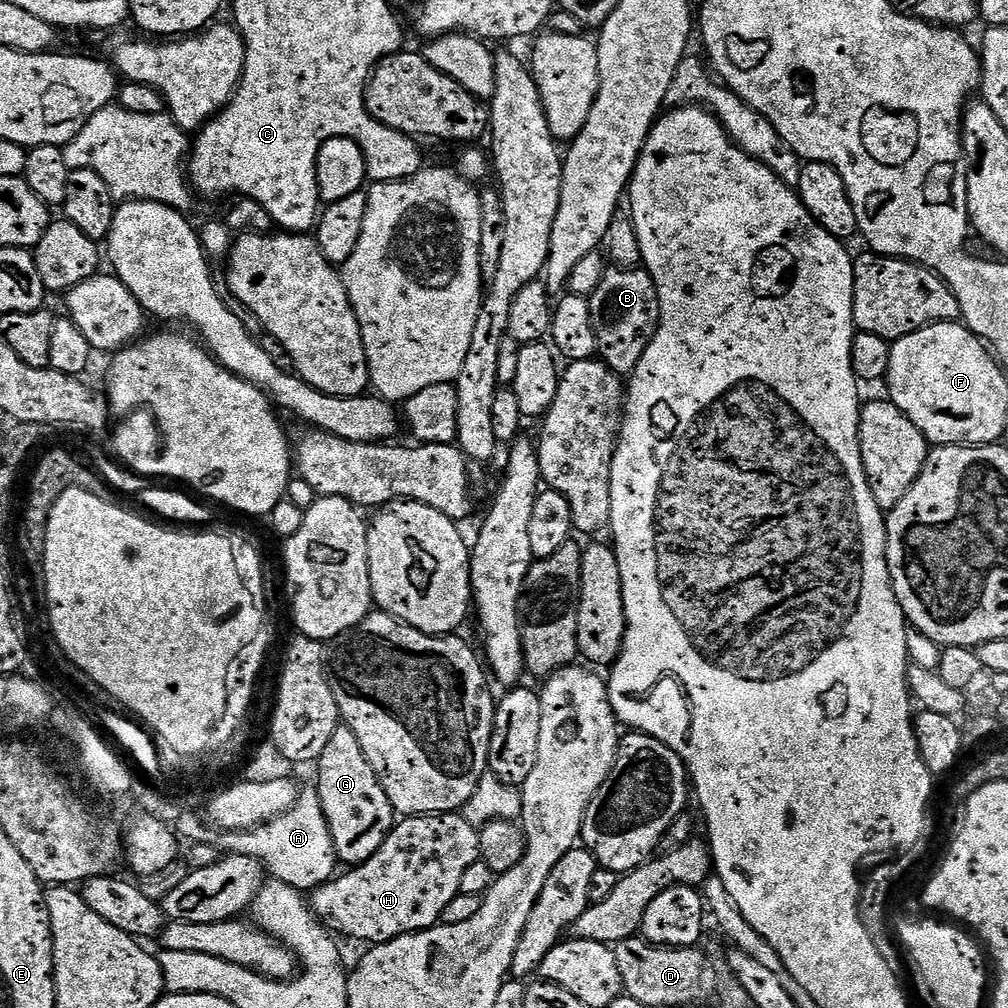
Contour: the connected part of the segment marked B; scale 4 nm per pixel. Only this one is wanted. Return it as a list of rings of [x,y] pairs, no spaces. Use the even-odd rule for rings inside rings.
[[[605,267],[603,278],[587,301],[590,318],[594,322],[599,359],[621,378],[631,377],[638,362],[642,362],[642,354],[646,354],[660,324],[660,299],[652,275],[643,267]]]

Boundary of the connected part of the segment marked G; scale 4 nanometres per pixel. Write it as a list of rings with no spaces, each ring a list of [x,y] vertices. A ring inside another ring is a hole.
[[[341,724],[336,728],[320,755],[318,767],[320,800],[336,848],[336,859],[344,866],[364,864],[392,833],[394,813],[390,798],[386,798],[386,790],[382,790],[379,778],[348,725]]]

